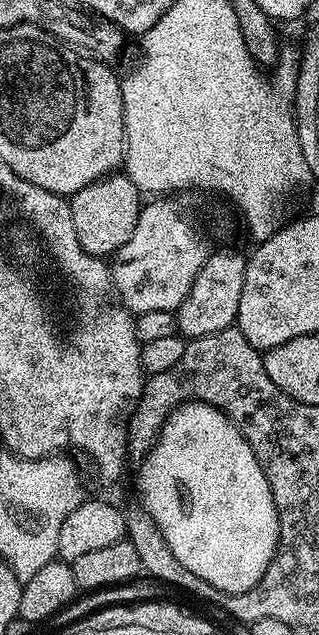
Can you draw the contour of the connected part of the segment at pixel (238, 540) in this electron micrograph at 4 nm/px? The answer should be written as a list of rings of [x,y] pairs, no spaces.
[[[192,401],[181,403],[172,411],[171,416],[163,423],[159,434],[155,436],[154,442],[144,455],[147,456],[144,457],[143,464],[139,467],[139,499],[141,501],[139,503],[155,523],[161,537],[165,539],[165,544],[172,550],[174,557],[177,557],[177,561],[181,565],[185,565],[202,581],[207,581],[209,585],[213,585],[214,588],[227,595],[240,595],[256,587],[275,559],[275,550],[279,544],[279,518],[273,501],[273,493],[269,489],[269,481],[249,445],[249,441],[245,441],[243,434],[231,424],[230,419],[218,407],[210,407],[207,403]]]

